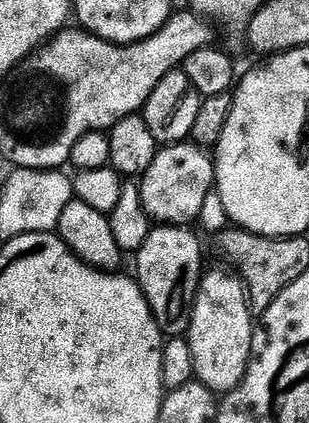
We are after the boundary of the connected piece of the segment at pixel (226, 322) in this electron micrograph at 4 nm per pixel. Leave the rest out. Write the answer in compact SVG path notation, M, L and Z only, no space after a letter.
M213 270L209 274L208 271L197 289L197 302L193 305L193 319L187 335L196 381L217 396L224 396L235 389L249 367L254 329L255 315L249 309L245 283L233 272Z

